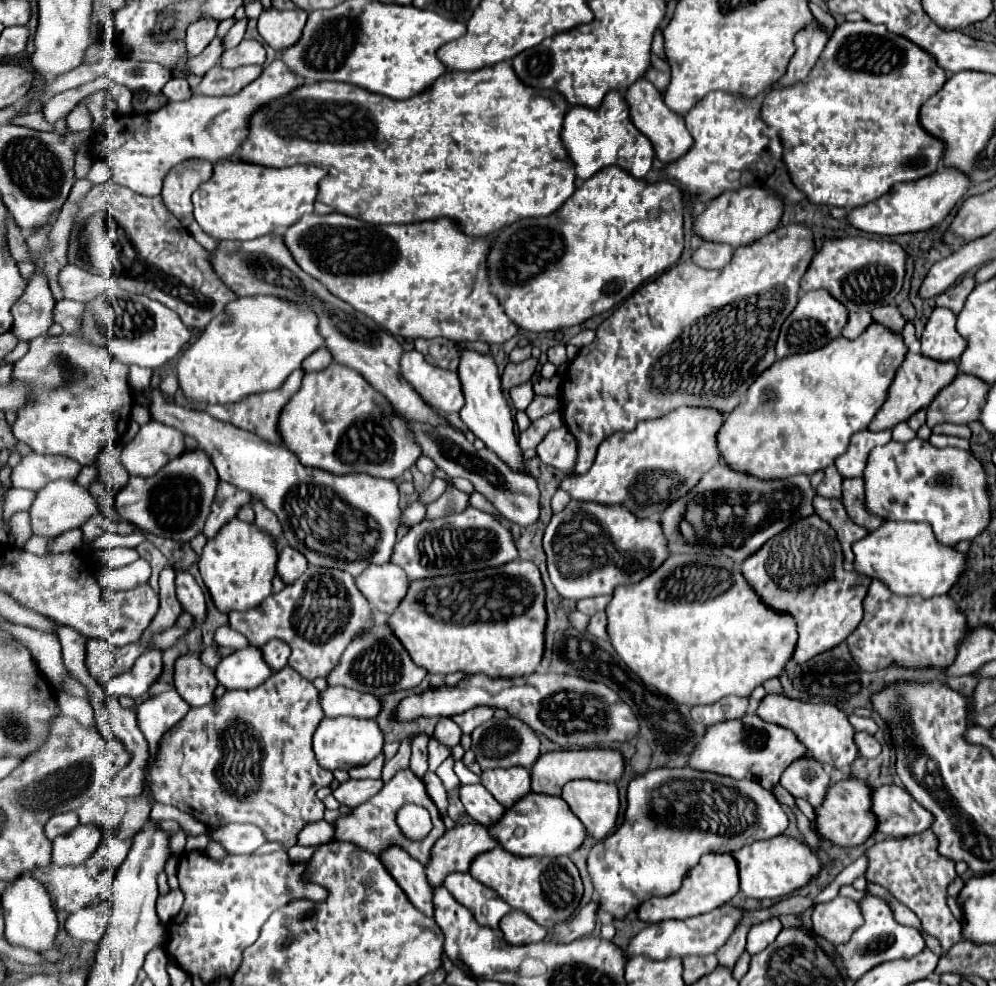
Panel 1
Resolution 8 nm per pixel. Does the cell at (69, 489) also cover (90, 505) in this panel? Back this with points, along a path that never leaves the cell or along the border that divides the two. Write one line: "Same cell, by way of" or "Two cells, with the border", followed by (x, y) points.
Same cell, by way of (79, 500)

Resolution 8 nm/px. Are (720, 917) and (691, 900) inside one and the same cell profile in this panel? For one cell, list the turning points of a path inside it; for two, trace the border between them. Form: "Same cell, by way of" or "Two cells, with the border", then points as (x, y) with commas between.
Two cells, with the border (650, 924), (662, 922), (663, 920), (684, 920), (711, 912), (711, 910), (729, 903)

